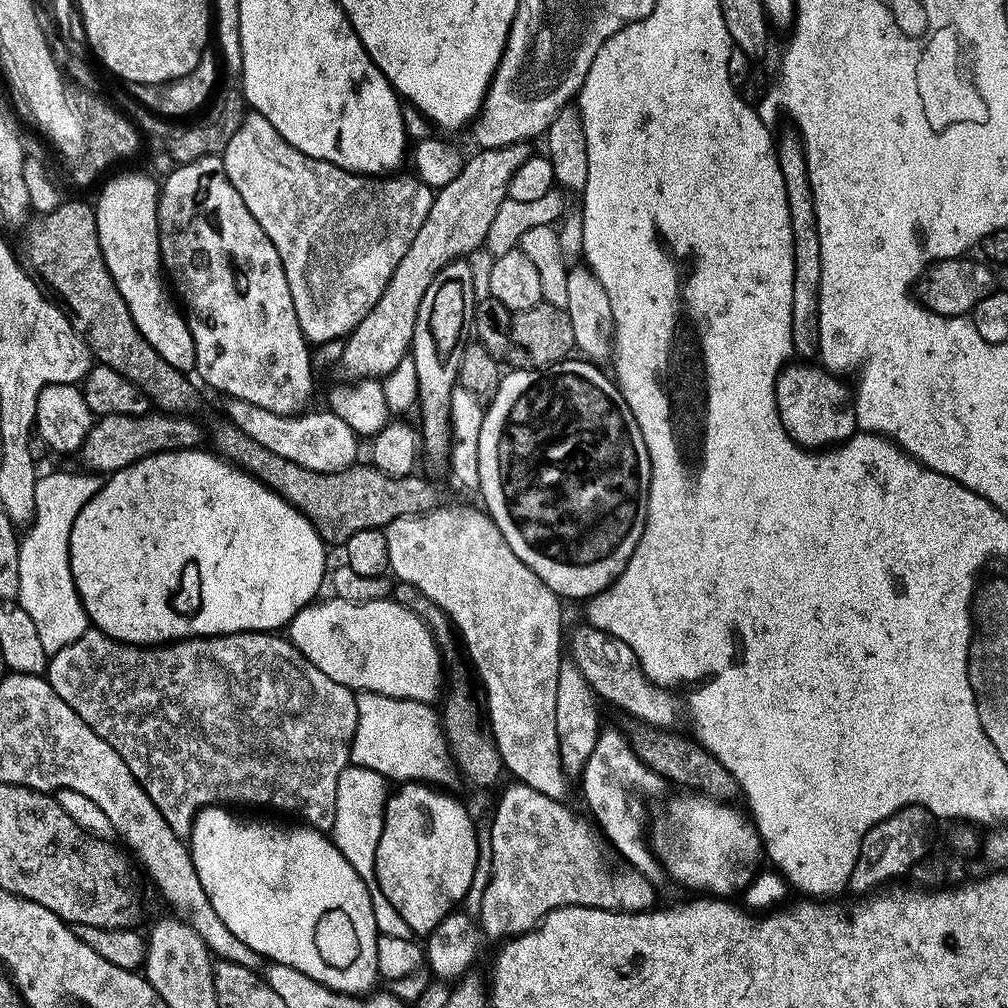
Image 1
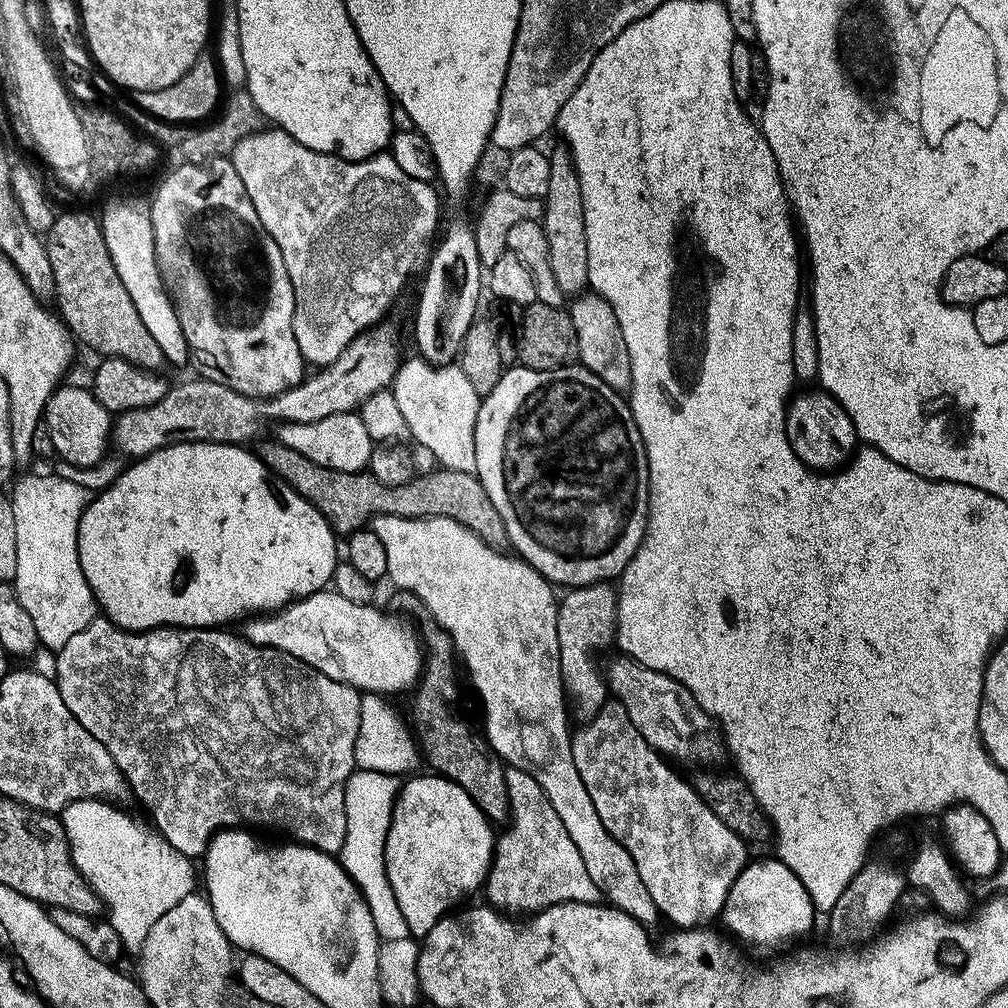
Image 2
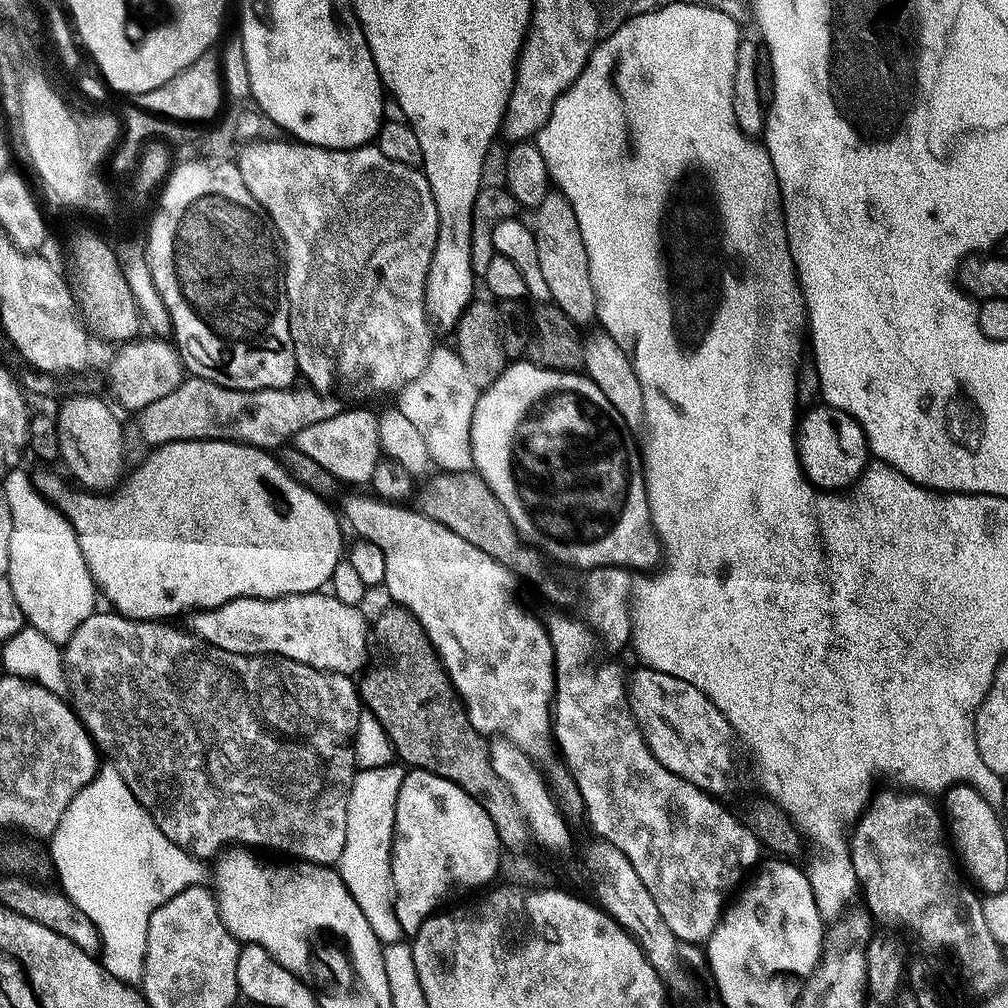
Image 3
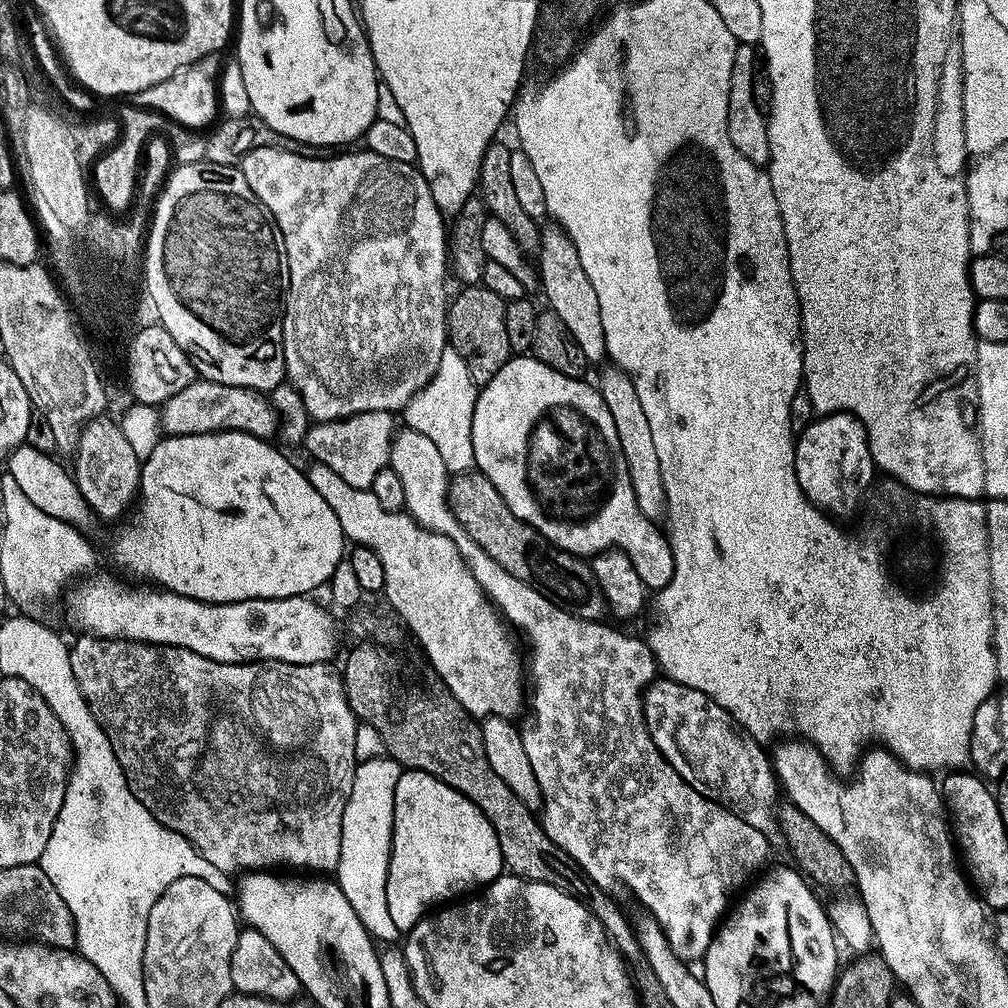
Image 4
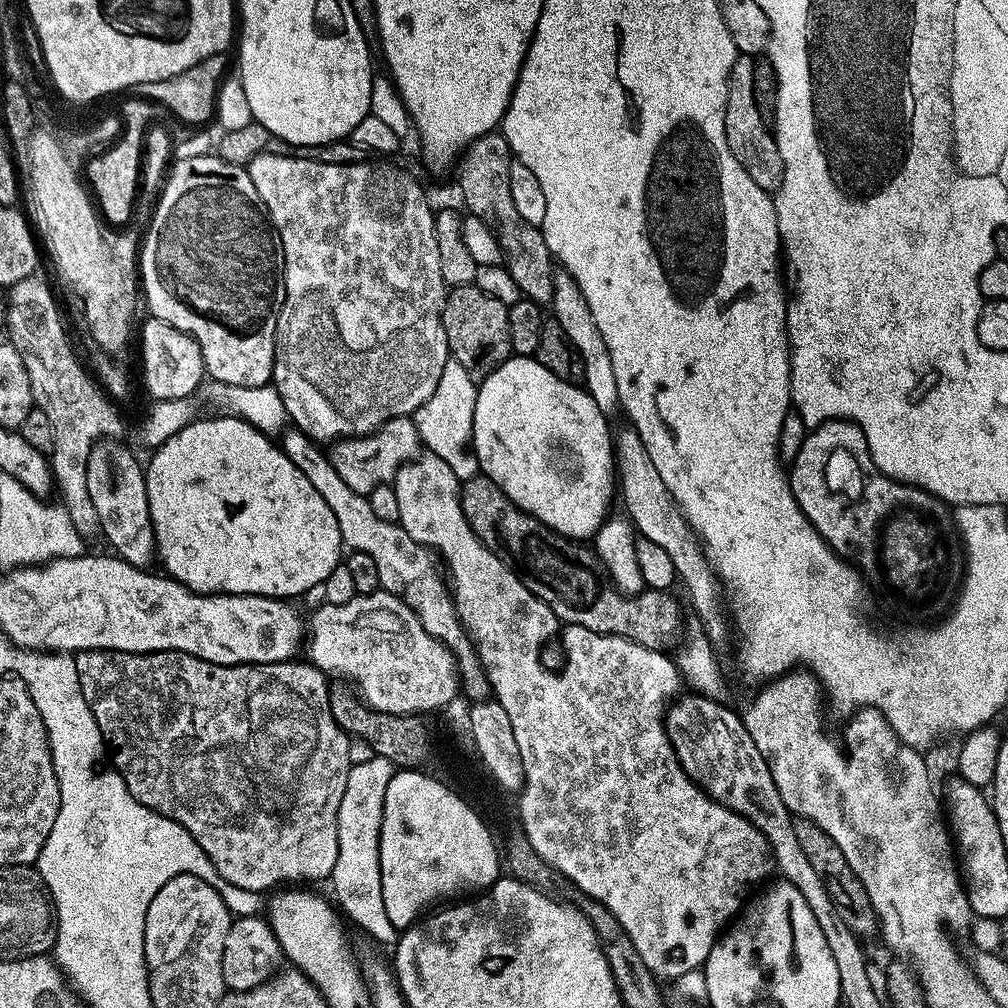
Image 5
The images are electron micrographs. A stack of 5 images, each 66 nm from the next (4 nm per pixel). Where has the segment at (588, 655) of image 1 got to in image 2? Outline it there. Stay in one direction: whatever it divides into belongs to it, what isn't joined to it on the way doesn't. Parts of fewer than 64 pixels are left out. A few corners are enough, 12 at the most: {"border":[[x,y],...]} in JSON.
{"border":[[627,654],[607,691],[669,761],[720,766],[724,733],[674,678]]}

